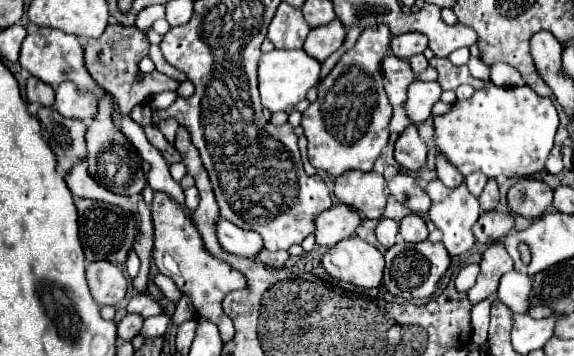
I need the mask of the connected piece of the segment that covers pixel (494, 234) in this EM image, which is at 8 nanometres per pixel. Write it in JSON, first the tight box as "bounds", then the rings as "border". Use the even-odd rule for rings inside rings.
{"bounds":[472,211,514,243],"border":[[[488,211],[482,213],[476,225],[472,227],[472,233],[476,241],[480,243],[494,243],[506,237],[514,229],[514,217],[512,213],[500,213],[500,211]]]}

